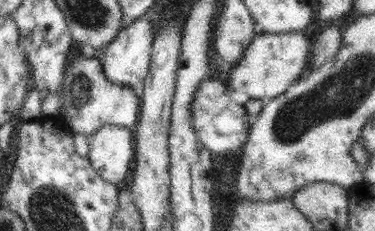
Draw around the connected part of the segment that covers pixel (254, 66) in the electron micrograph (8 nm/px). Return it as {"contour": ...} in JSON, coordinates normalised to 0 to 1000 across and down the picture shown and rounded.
{"contour":[[[688,130],[645,251],[608,303],[608,381],[651,398],[669,429],[733,429],[811,320],[827,203],[821,160],[803,134],[720,147]]]}

